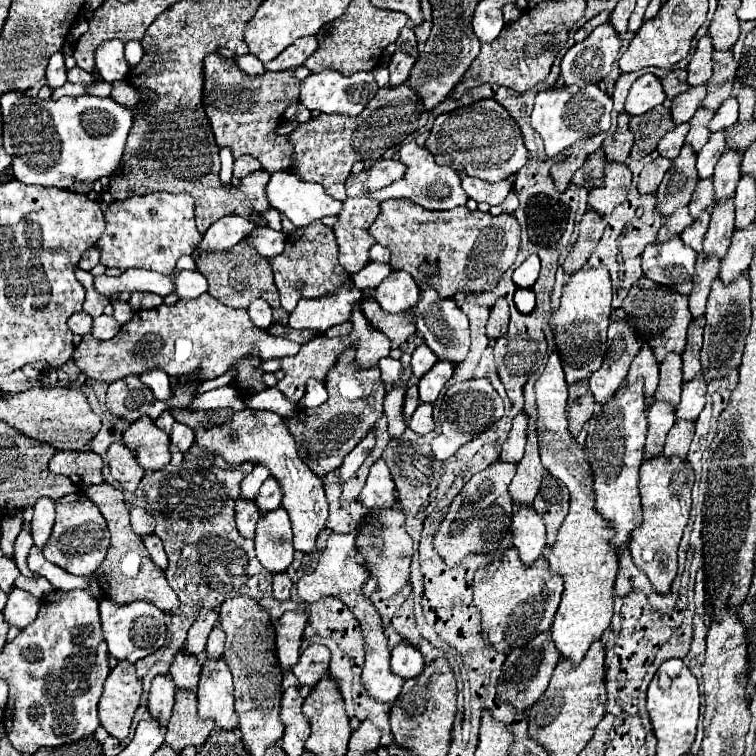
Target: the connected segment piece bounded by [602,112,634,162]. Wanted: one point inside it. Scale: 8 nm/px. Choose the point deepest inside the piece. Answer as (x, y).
(617, 148)

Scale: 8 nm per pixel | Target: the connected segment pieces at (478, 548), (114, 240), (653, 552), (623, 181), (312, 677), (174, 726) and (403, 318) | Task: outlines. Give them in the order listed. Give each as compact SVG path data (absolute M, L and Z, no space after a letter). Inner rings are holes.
M502 460L490 464L486 470L474 474L460 494L450 504L448 514L434 534L434 548L448 568L456 568L470 554L504 554L512 546L510 540L502 540L510 534L512 524L512 500L508 496L508 484L514 478L516 464L504 464Z
M152 192L134 196L126 202L112 202L104 212L106 230L96 242L100 250L100 264L106 268L146 268L160 274L170 274L184 254L192 254L202 240L194 222L194 202L188 194ZM122 216L122 222L120 218Z
M658 456L656 460L644 460L640 468L640 496L644 522L638 532L632 534L630 554L634 564L648 576L654 592L668 596L672 580L678 570L678 544L682 540L684 526L690 514L690 490L694 484L694 470L688 462L674 458Z
M608 164L604 170L604 186L594 188L588 194L588 206L600 216L610 214L618 204L622 204L630 190L632 172L626 164Z
M310 644L300 654L300 660L292 668L292 672L298 678L298 686L314 688L320 678L328 676L328 668L330 668L330 650L322 644Z
M176 692L174 712L166 728L166 744L174 752L182 752L186 746L200 750L212 730L214 728L208 724L208 720L200 720L196 716L196 696L188 696L188 692Z
M362 300L362 310L364 316L370 320L370 324L390 338L392 348L400 348L416 334L416 326L412 322L414 320L412 310L402 314L390 314L384 312L378 302L370 302L370 300Z

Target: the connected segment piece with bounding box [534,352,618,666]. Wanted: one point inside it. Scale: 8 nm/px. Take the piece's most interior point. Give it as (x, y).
(582, 556)

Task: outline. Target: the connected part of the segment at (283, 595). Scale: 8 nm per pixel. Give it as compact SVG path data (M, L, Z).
M284 572L284 574L274 574L274 584L272 584L272 588L274 588L274 598L276 600L290 600L290 590L292 590L292 582L290 582L290 578L288 578L288 574Z

